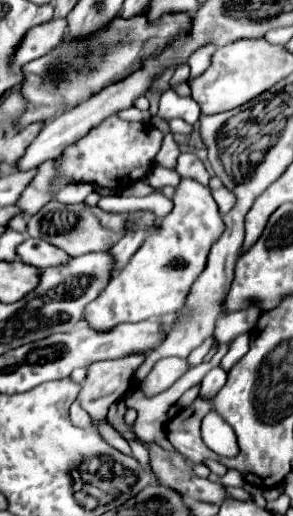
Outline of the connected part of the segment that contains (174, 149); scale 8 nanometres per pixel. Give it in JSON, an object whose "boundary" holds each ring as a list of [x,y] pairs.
{"boundary":[[[167,134],[167,138],[163,138],[163,146],[161,146],[155,162],[157,162],[159,166],[163,166],[163,168],[171,168],[171,170],[173,170],[175,164],[177,164],[177,156],[179,156],[179,154],[181,154],[181,150],[179,150],[179,146],[175,144],[173,134]]]}

